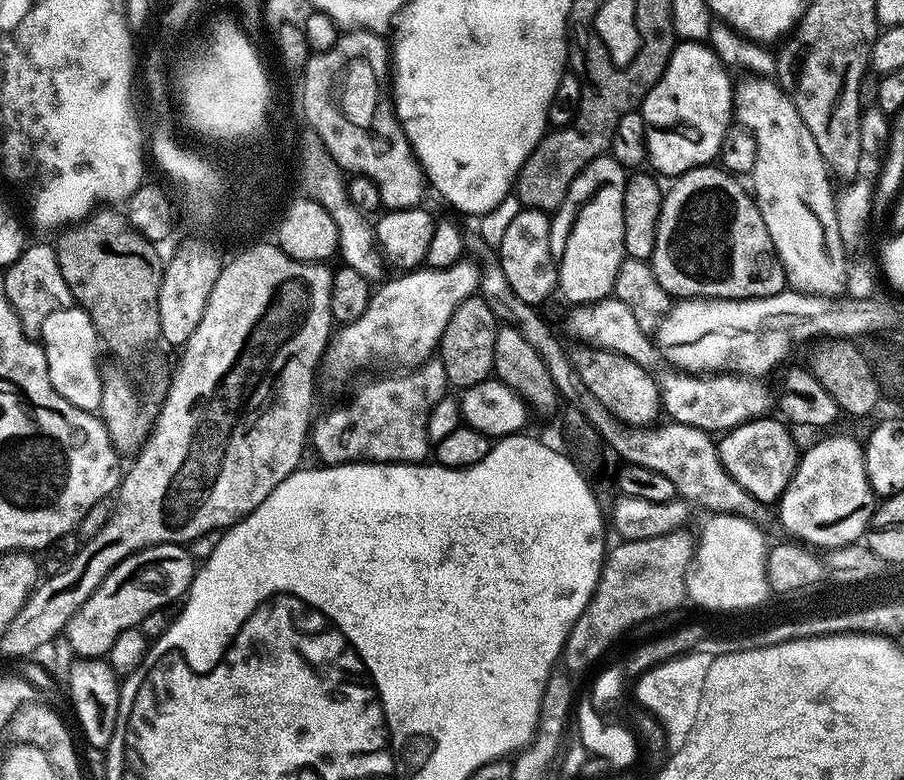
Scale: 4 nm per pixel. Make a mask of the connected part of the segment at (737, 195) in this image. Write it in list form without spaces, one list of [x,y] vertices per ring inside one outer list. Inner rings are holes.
[[[705,166],[692,168],[681,176],[675,177],[667,185],[662,202],[662,214],[658,218],[658,230],[656,231],[656,249],[652,251],[651,265],[654,270],[654,278],[658,278],[658,286],[666,290],[673,298],[711,298],[714,300],[764,300],[767,296],[773,296],[785,291],[786,281],[784,267],[778,258],[778,254],[772,251],[770,242],[770,230],[766,230],[766,222],[762,222],[762,214],[758,210],[755,199],[750,195],[749,189],[744,188],[739,179],[731,172],[725,172],[720,166]]]

